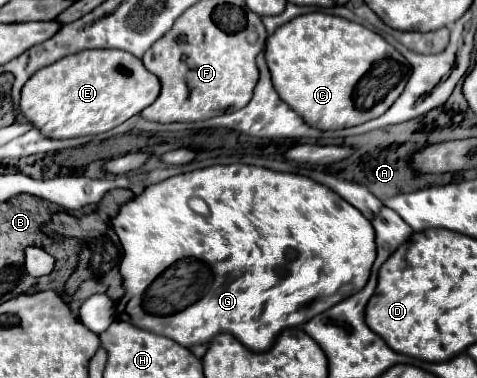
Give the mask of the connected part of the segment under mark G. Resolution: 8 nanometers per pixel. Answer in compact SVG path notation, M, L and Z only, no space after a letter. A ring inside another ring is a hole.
M231 164L231 166L209 166L203 170L193 170L187 174L179 174L173 178L167 178L159 184L153 184L145 188L145 192L131 202L123 204L119 214L113 218L113 228L123 244L123 262L121 262L121 276L125 284L125 296L115 304L117 320L129 320L133 326L141 330L149 330L159 336L167 336L175 340L177 344L191 348L195 344L207 344L215 334L229 332L233 334L241 344L245 344L249 350L269 350L277 338L277 334L291 326L301 326L315 318L317 314L323 314L331 306L339 304L341 300L353 296L359 292L371 274L371 266L377 258L377 244L375 244L375 230L369 220L355 208L349 206L339 194L329 190L327 186L321 186L319 182L313 182L307 176L289 174L289 172L273 172L267 168L257 166L245 166L245 164ZM289 248L299 250L299 258L295 262L289 262L285 258L285 252Z

